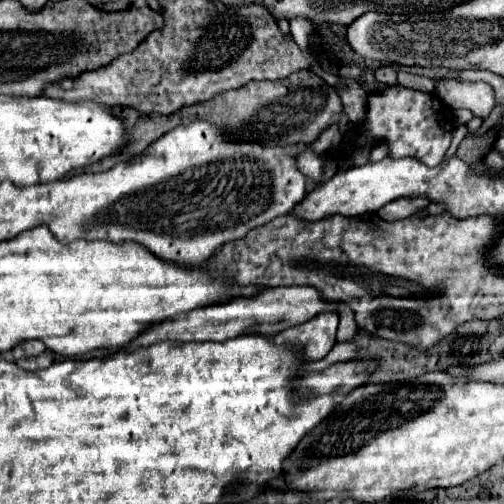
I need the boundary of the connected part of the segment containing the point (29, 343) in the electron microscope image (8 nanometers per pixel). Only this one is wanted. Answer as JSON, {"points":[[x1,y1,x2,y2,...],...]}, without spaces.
{"points":[[24,340,24,342,20,342,20,348,26,356,38,356,46,350,44,342,40,342,40,340]]}

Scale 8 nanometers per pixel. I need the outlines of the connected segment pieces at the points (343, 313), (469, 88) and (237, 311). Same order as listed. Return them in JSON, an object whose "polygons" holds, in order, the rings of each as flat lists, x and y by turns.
{"polygons":[[[338,302,338,316,340,316,340,326,338,326,338,340,348,340,354,336,354,332,358,330,356,320,354,320,354,312,350,308,348,302]],[[446,80,436,84,436,96,450,108,468,108,474,116,486,120,496,106,494,88,486,82]],[[278,286,266,288,264,292,244,298,240,296,234,304,224,304,222,308,202,308,204,312,190,312,190,316,182,316,182,320,174,320,174,324,162,324,162,328,154,328,154,332,146,332,142,340,134,340,130,346,146,346,158,340,172,340,172,342,224,342,238,334,246,332,266,332,266,336,276,336,278,332,302,324,310,316,316,316,322,310,336,310,336,304,328,304,322,300,320,292,308,286]]]}

